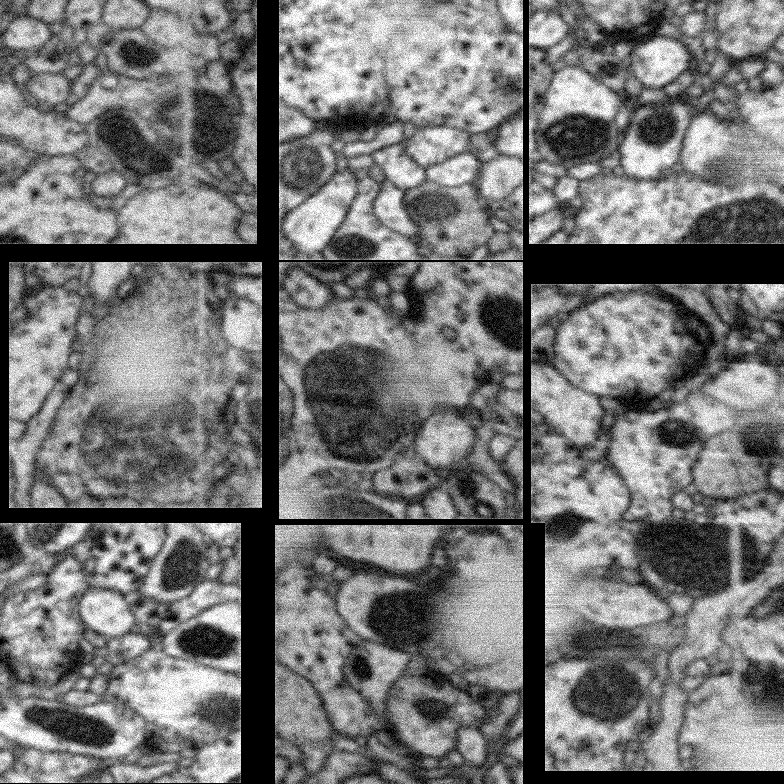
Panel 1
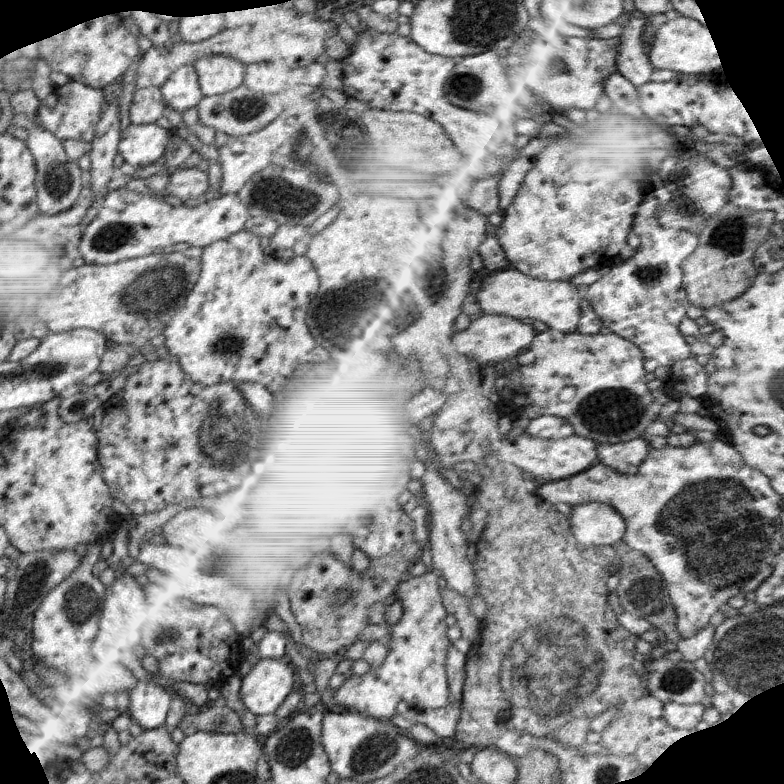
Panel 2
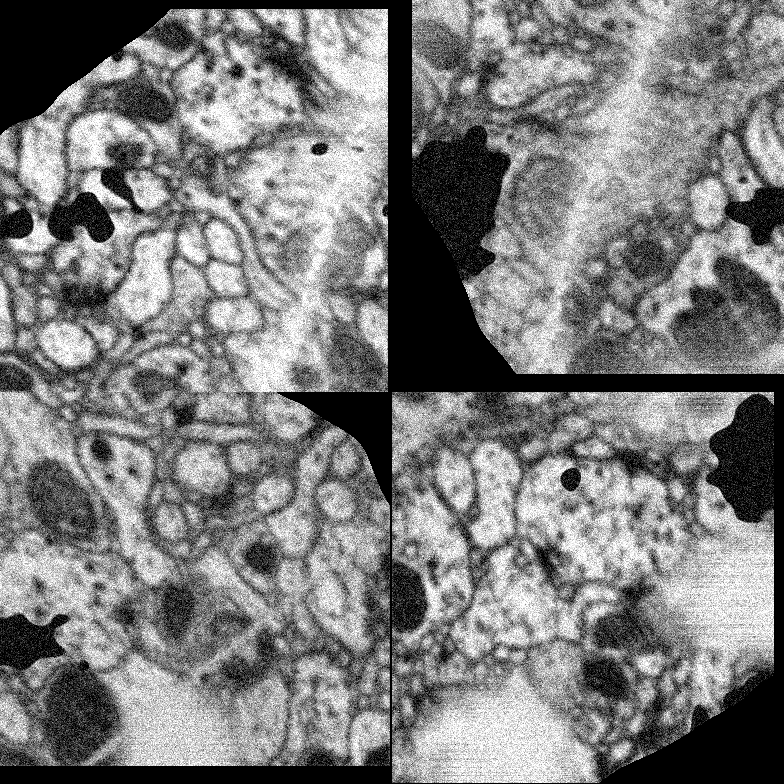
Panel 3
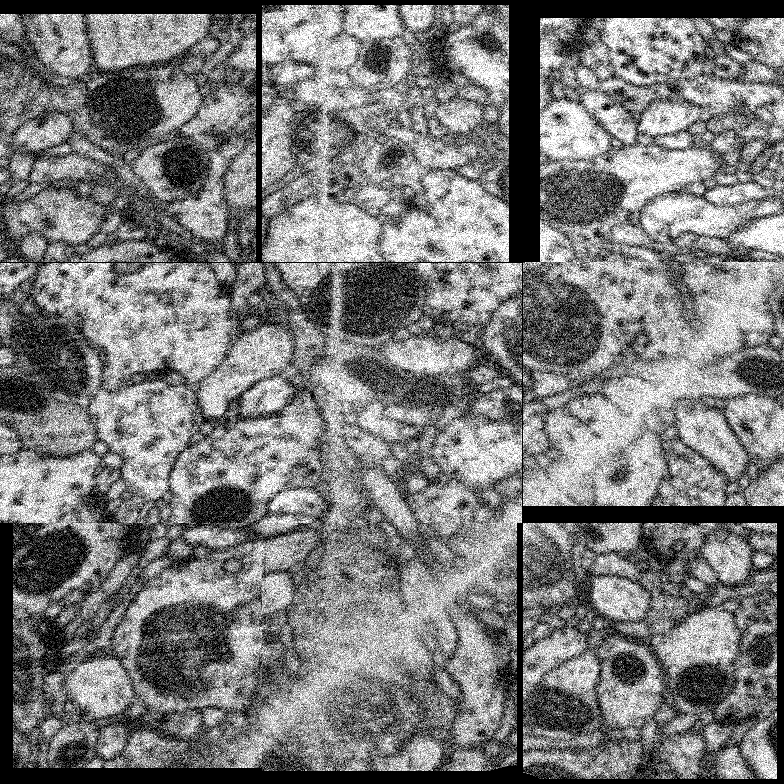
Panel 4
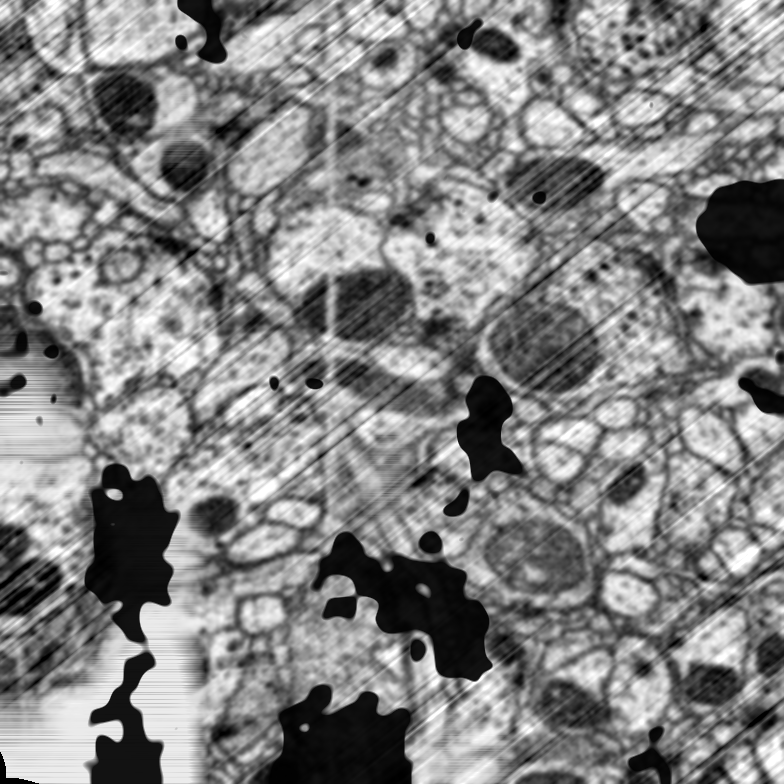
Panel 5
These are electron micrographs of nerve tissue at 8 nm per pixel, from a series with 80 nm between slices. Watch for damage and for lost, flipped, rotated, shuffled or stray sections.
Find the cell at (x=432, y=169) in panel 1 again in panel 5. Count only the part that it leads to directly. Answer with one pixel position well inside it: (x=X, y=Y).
(x=583, y=434)

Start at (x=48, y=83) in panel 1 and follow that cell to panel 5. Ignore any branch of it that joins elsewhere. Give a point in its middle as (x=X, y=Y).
(x=469, y=123)

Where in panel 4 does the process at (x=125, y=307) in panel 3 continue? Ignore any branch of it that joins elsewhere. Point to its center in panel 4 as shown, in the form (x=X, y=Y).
(x=623, y=491)

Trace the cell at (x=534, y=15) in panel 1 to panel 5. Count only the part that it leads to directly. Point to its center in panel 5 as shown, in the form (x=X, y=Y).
(x=739, y=553)

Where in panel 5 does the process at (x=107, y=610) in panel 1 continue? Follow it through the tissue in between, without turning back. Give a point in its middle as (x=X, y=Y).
(x=636, y=109)

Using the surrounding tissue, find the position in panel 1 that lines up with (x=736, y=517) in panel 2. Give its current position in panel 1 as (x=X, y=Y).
(x=386, y=400)

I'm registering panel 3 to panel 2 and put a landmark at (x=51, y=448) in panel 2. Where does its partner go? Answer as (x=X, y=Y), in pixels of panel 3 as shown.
(x=272, y=90)

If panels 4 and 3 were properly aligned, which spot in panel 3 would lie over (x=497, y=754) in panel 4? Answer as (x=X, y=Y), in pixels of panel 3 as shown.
(x=438, y=128)

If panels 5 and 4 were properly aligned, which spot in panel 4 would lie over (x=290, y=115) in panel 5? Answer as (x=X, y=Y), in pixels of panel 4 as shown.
(x=283, y=112)

